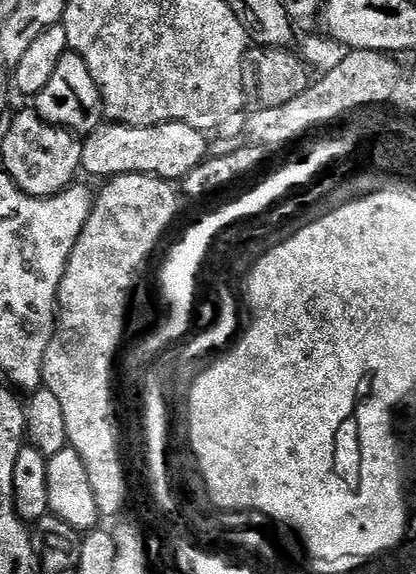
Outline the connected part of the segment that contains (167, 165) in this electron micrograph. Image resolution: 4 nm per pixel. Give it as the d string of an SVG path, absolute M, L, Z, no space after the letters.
M103 121L91 135L82 139L82 171L95 175L98 181L114 178L116 175L155 175L157 179L181 181L192 169L196 169L208 158L208 135L187 123L161 123L151 127L129 127L123 123Z

